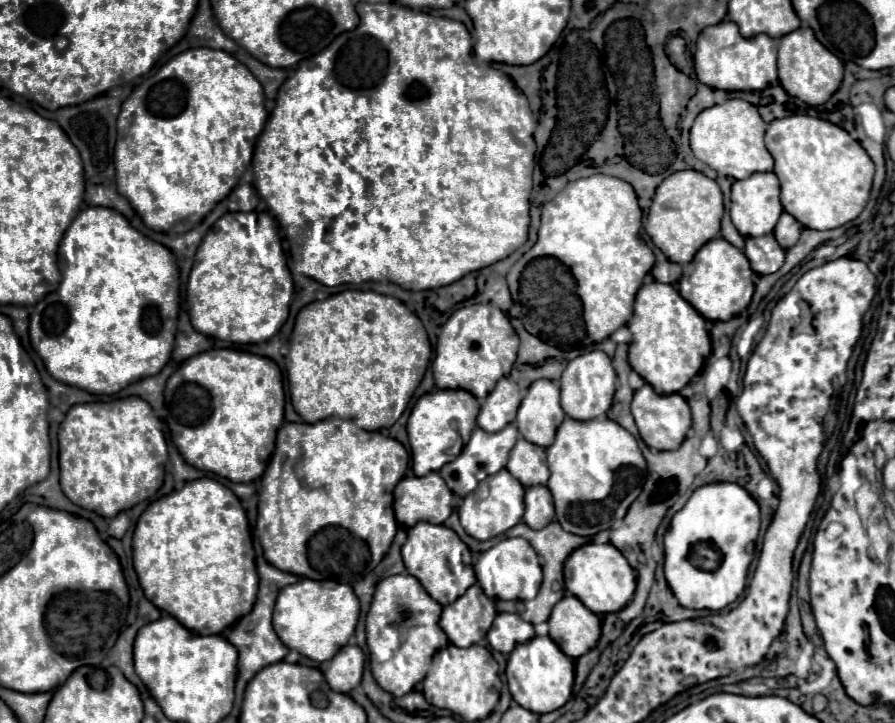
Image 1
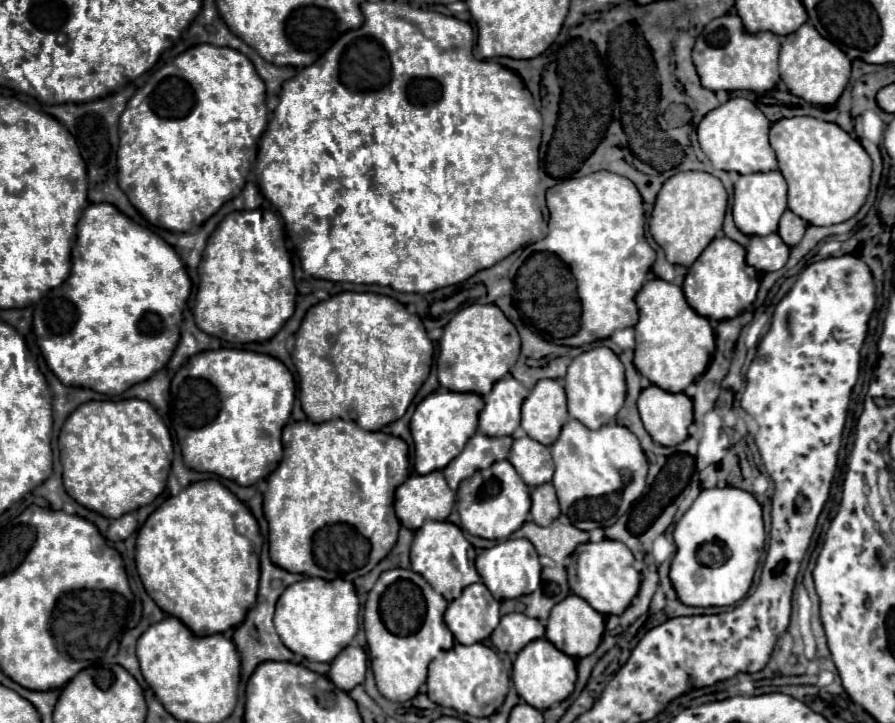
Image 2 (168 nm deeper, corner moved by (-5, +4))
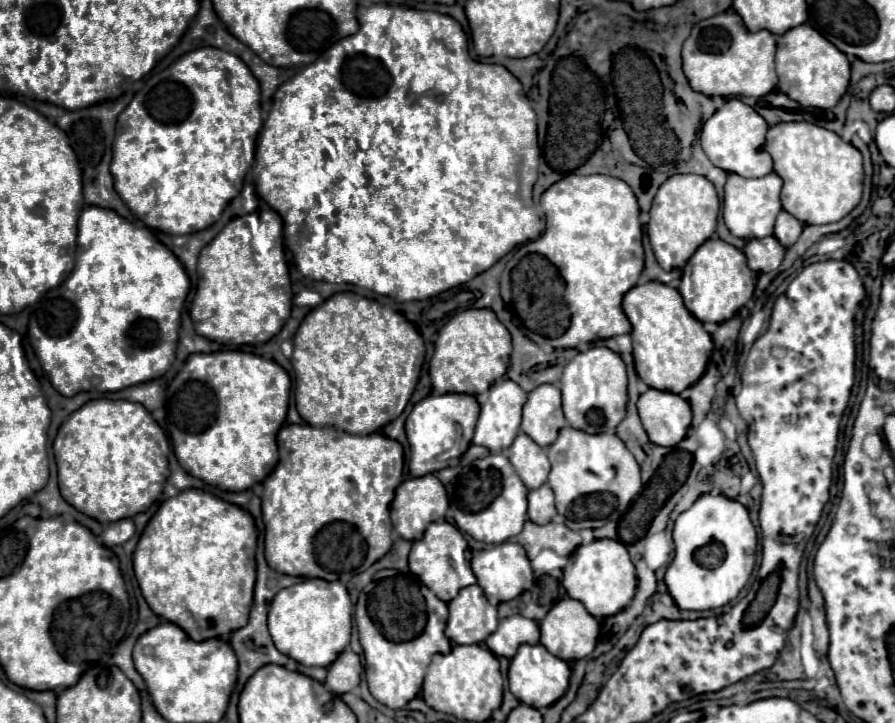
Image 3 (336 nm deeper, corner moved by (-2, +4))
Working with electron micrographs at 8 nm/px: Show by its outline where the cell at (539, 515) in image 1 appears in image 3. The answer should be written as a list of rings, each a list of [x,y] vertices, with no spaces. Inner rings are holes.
[[[548,484],[528,492],[528,518],[538,524],[546,524],[556,516],[554,492]]]

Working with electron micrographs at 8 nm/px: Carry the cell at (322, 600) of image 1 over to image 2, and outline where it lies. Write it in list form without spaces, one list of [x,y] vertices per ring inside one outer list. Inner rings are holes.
[[[306,577],[285,588],[277,600],[275,628],[285,646],[295,654],[313,662],[331,662],[357,634],[359,628],[359,598],[351,582],[341,578],[325,582],[323,578]]]

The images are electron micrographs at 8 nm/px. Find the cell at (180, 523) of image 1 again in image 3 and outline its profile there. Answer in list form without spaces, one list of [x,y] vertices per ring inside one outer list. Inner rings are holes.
[[[182,490],[182,492],[178,492],[174,498],[168,498],[168,500],[162,502],[158,512],[146,524],[146,528],[144,528],[144,532],[138,540],[138,546],[134,550],[134,574],[136,574],[138,586],[142,590],[142,596],[146,598],[148,606],[152,608],[152,612],[156,616],[180,626],[192,640],[198,640],[198,642],[200,640],[210,640],[210,638],[220,638],[220,636],[226,636],[226,634],[246,626],[248,614],[250,614],[250,608],[252,608],[252,592],[254,592],[254,580],[256,580],[256,560],[254,560],[256,538],[258,538],[258,532],[256,532],[256,526],[254,526],[254,518],[246,510],[242,510],[240,506],[224,502],[222,498],[218,498],[210,492],[204,492],[204,490]]]

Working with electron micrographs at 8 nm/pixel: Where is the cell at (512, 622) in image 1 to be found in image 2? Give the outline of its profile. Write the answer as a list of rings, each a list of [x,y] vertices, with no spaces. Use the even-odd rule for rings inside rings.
[[[511,612],[501,618],[499,626],[491,634],[491,642],[499,652],[507,652],[513,658],[525,644],[543,636],[545,628],[539,620],[529,618],[521,612]]]

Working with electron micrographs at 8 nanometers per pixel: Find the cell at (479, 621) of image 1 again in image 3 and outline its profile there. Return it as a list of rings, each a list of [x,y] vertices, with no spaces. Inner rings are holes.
[[[466,586],[448,604],[450,616],[446,626],[446,638],[454,644],[480,644],[496,628],[492,626],[490,604],[480,586]],[[490,616],[490,618],[488,618]]]

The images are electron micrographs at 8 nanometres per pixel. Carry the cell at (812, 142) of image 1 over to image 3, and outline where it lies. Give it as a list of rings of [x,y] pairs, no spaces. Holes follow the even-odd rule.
[[[810,122],[776,124],[766,134],[764,150],[774,160],[774,172],[784,180],[782,208],[802,224],[830,224],[850,214],[864,184],[862,154],[838,134]]]

